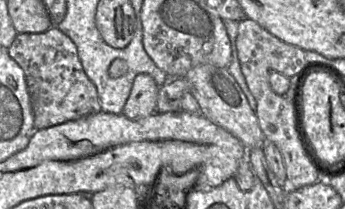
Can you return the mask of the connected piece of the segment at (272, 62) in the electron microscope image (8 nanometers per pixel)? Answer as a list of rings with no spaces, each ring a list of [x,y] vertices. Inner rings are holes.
[[[244,18],[239,22],[236,48],[242,74],[252,93],[256,105],[256,117],[265,139],[273,142],[282,154],[289,189],[298,189],[316,183],[320,176],[305,156],[298,140],[295,128],[293,109],[290,100],[275,94],[269,84],[271,72],[293,78],[307,62],[304,51],[294,45],[287,44],[253,20]]]

